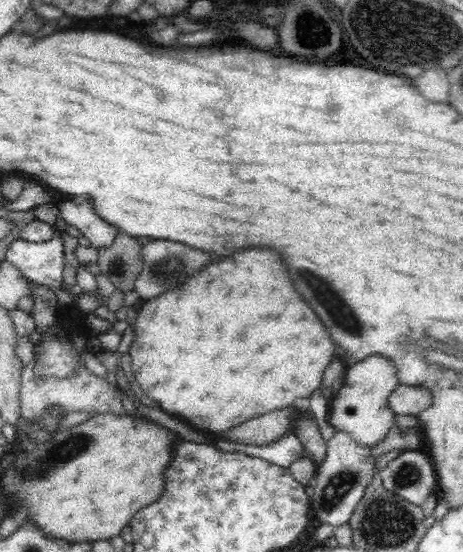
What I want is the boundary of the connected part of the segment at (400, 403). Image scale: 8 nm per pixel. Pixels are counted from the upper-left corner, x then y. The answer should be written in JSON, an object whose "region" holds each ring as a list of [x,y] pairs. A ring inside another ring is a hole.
{"region":[[[399,384],[388,397],[388,404],[395,415],[412,415],[417,417],[417,413],[428,407],[431,403],[428,390],[421,389],[420,386],[409,386]]]}

